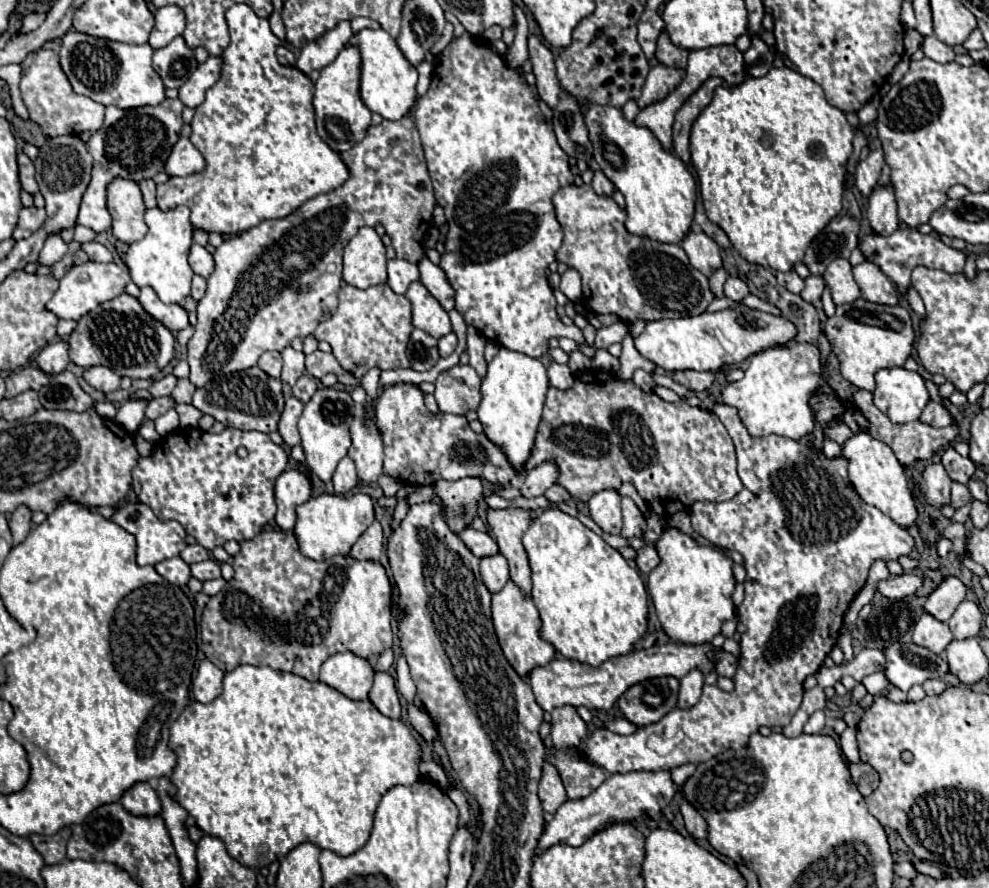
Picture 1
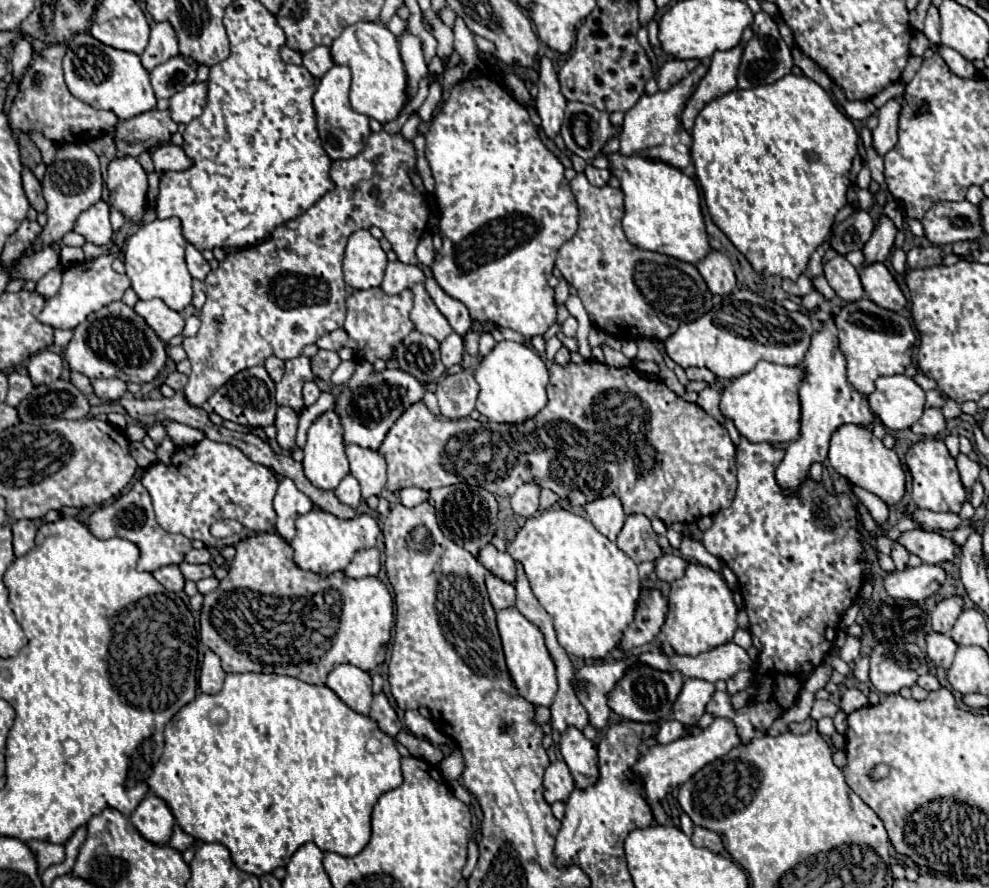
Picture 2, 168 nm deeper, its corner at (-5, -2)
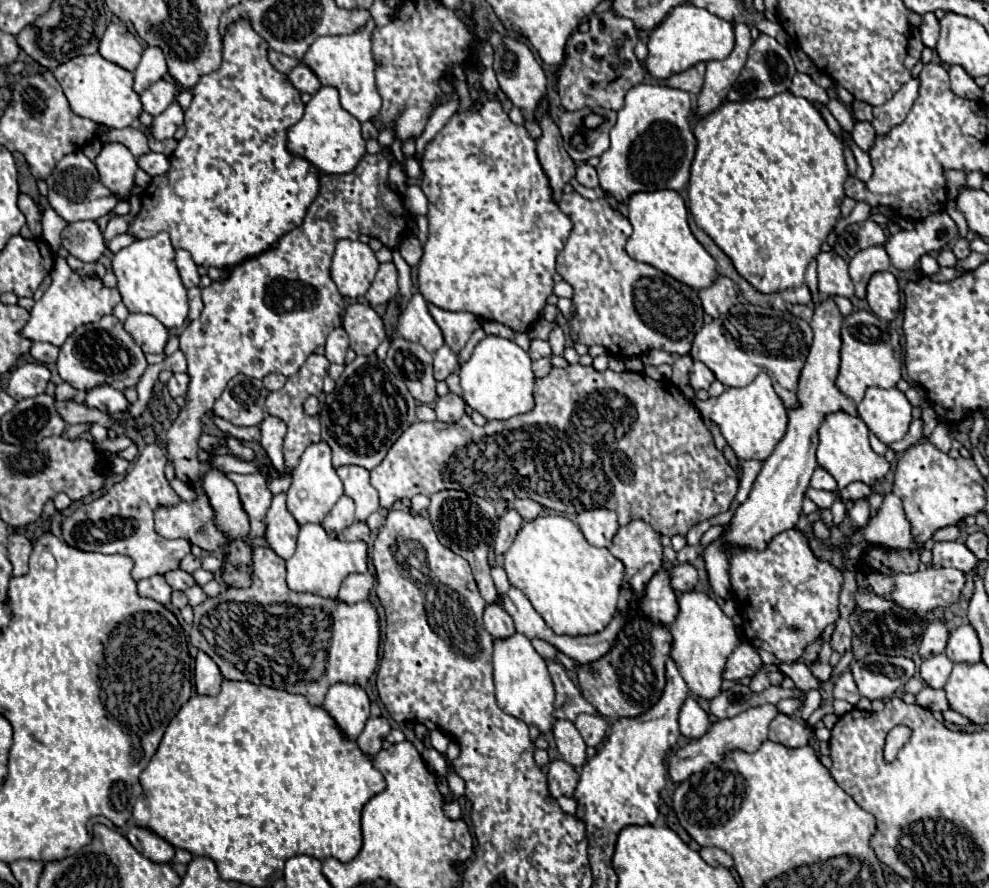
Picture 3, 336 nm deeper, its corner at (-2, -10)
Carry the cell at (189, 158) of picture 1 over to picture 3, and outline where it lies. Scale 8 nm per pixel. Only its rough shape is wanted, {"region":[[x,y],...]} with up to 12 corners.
{"region":[[148,152],[138,166],[150,176],[168,172],[170,160],[164,154]]}

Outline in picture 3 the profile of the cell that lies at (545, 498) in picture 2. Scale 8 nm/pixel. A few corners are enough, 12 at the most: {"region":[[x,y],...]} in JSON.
{"region":[[512,500],[524,520],[534,520],[544,512],[536,500]]}

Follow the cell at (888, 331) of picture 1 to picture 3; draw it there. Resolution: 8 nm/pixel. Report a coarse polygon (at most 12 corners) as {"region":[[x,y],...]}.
{"region":[[858,310],[842,322],[836,386],[856,404],[894,388],[900,334]]}

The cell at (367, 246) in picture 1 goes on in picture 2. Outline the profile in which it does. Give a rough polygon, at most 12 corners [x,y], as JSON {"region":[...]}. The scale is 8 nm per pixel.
{"region":[[367,230],[349,236],[343,278],[349,288],[381,284],[387,256]]}

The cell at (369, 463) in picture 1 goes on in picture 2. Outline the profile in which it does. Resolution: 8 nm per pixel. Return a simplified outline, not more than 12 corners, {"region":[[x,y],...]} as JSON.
{"region":[[345,448],[351,474],[359,480],[361,498],[379,496],[387,464],[379,452]]}

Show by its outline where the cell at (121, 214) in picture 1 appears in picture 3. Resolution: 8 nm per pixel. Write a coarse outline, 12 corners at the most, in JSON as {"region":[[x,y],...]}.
{"region":[[106,144],[96,158],[102,184],[126,200],[138,164],[122,144]]}

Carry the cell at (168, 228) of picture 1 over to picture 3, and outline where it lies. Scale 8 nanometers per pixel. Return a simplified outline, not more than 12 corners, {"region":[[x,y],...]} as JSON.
{"region":[[168,232],[114,254],[122,302],[166,328],[188,296]]}

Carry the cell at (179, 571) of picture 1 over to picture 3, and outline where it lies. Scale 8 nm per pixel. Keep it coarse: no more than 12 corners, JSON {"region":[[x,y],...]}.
{"region":[[162,576],[140,580],[140,596],[168,604],[172,588]]}

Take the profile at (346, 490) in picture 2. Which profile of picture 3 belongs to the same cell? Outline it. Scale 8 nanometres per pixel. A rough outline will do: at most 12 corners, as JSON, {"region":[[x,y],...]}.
{"region":[[342,496],[322,526],[336,534],[354,522],[354,504]]}

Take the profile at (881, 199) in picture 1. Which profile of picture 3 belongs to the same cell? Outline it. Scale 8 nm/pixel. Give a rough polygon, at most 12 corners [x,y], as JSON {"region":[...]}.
{"region":[[884,246],[866,248],[850,260],[856,296],[866,296],[872,274],[890,266]]}

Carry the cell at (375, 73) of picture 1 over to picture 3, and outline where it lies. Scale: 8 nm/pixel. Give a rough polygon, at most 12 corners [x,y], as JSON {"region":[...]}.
{"region":[[372,30],[318,38],[304,64],[360,122],[382,98]]}

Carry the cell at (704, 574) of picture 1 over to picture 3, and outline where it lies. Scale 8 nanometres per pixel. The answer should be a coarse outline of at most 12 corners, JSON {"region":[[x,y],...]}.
{"region":[[684,592],[670,658],[690,692],[720,694],[734,622],[706,592]]}

